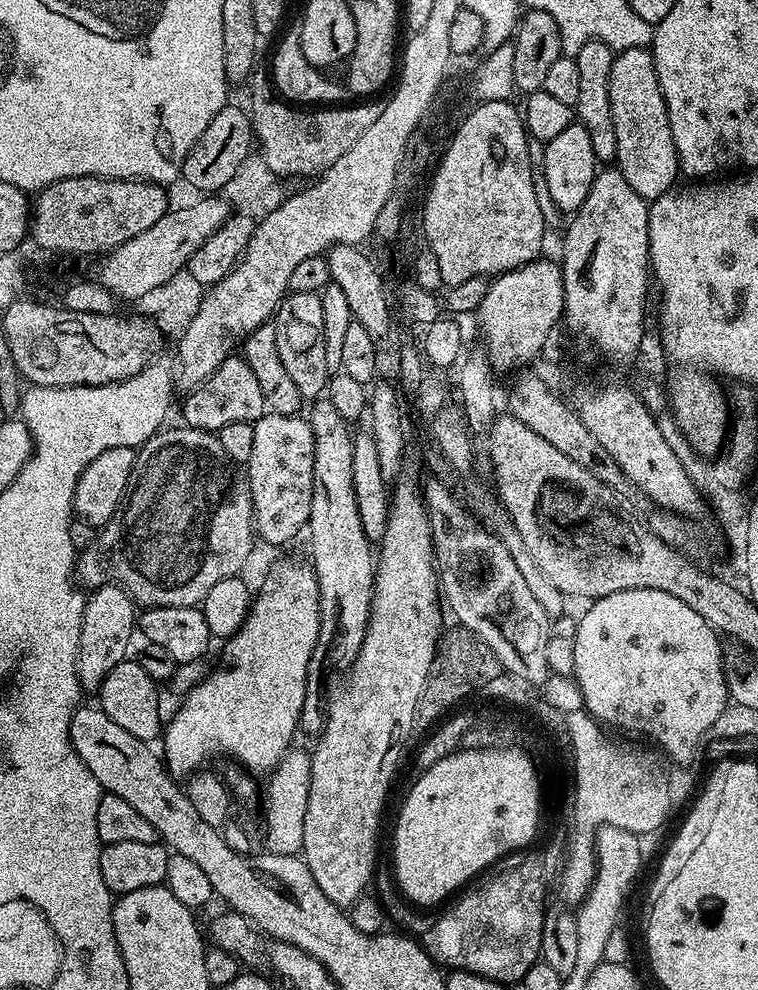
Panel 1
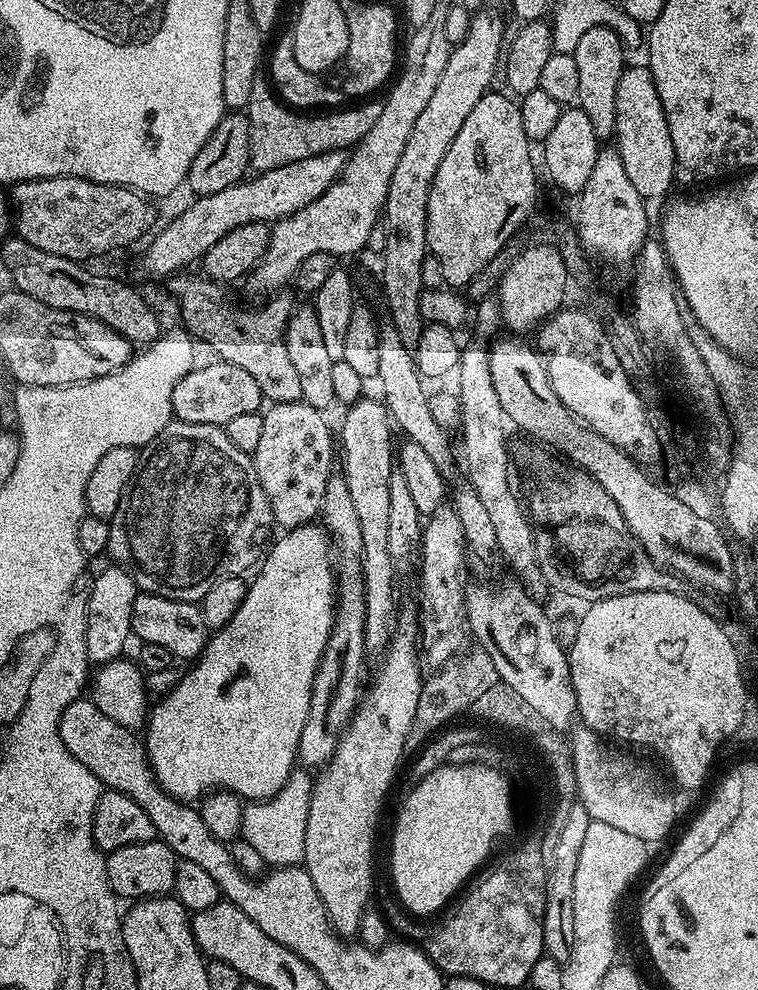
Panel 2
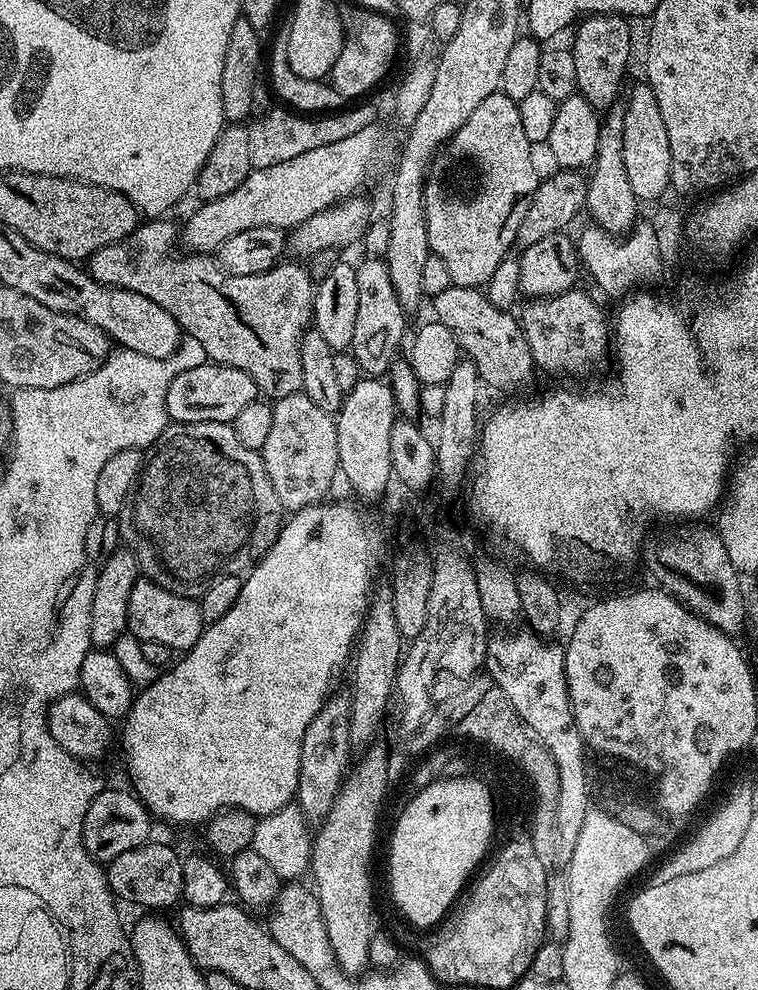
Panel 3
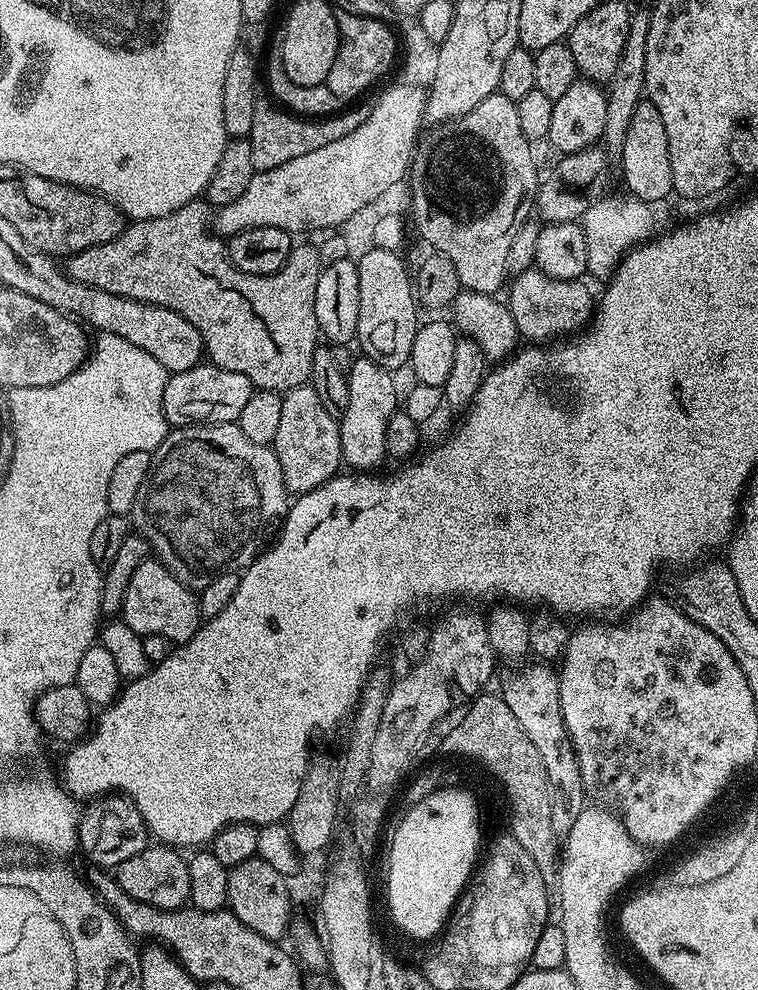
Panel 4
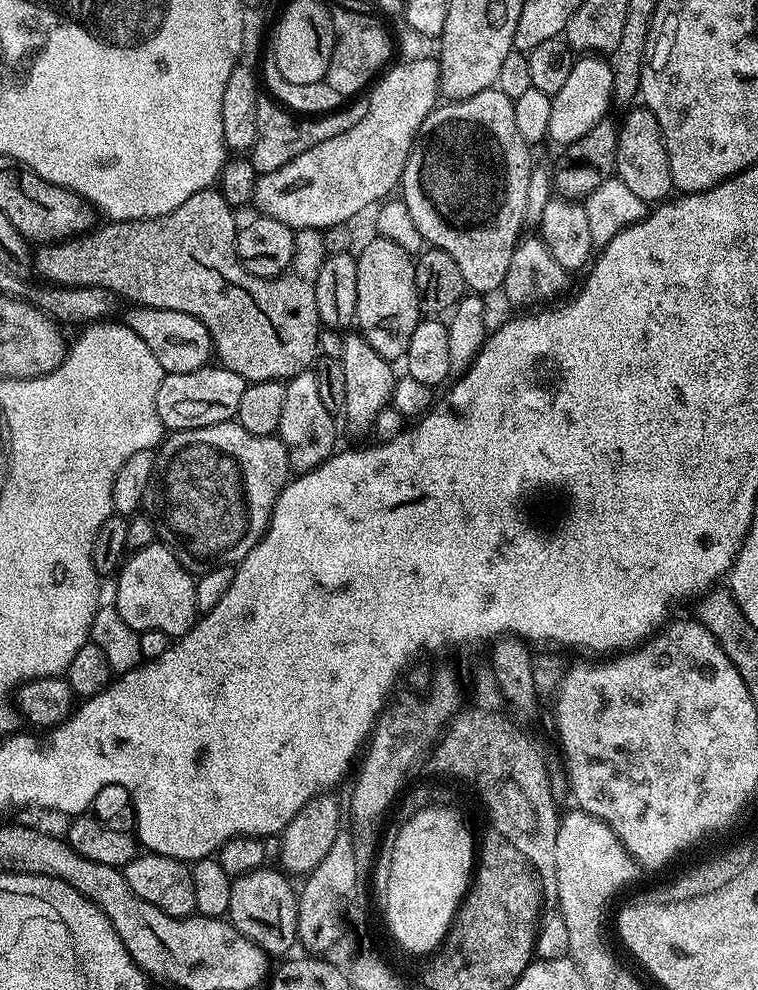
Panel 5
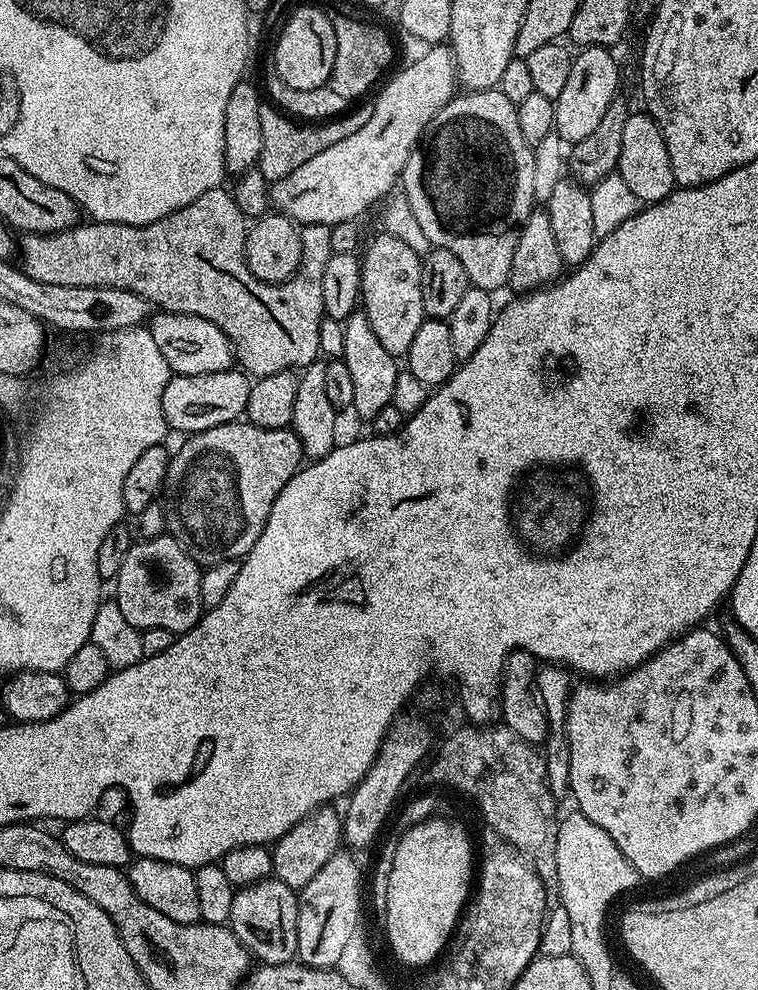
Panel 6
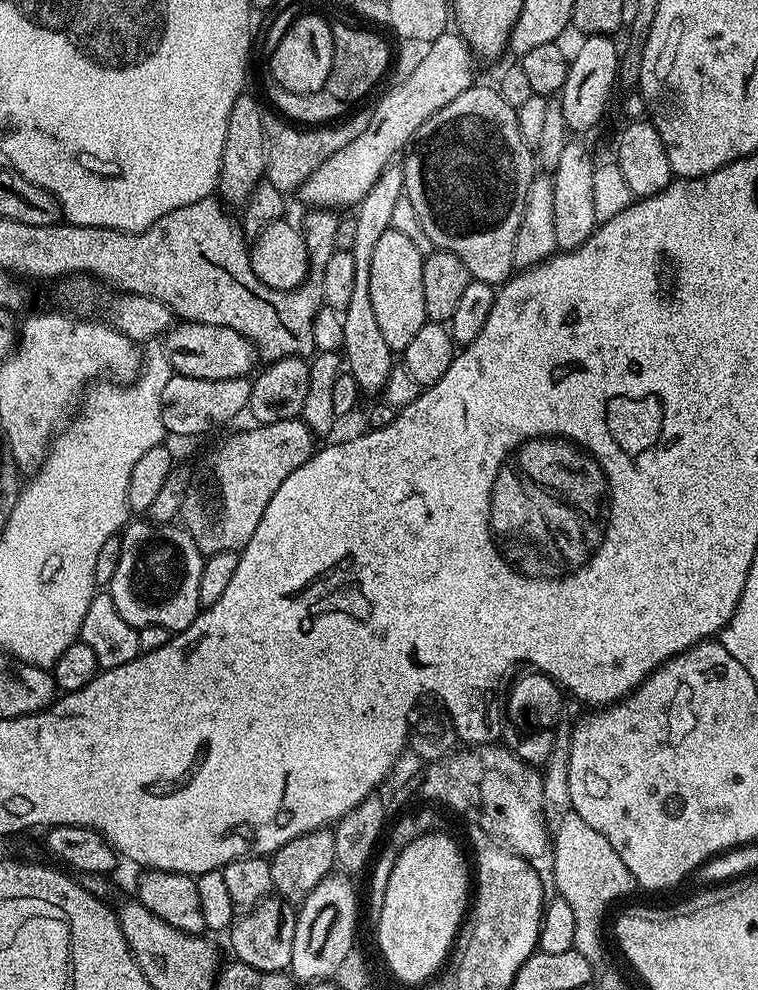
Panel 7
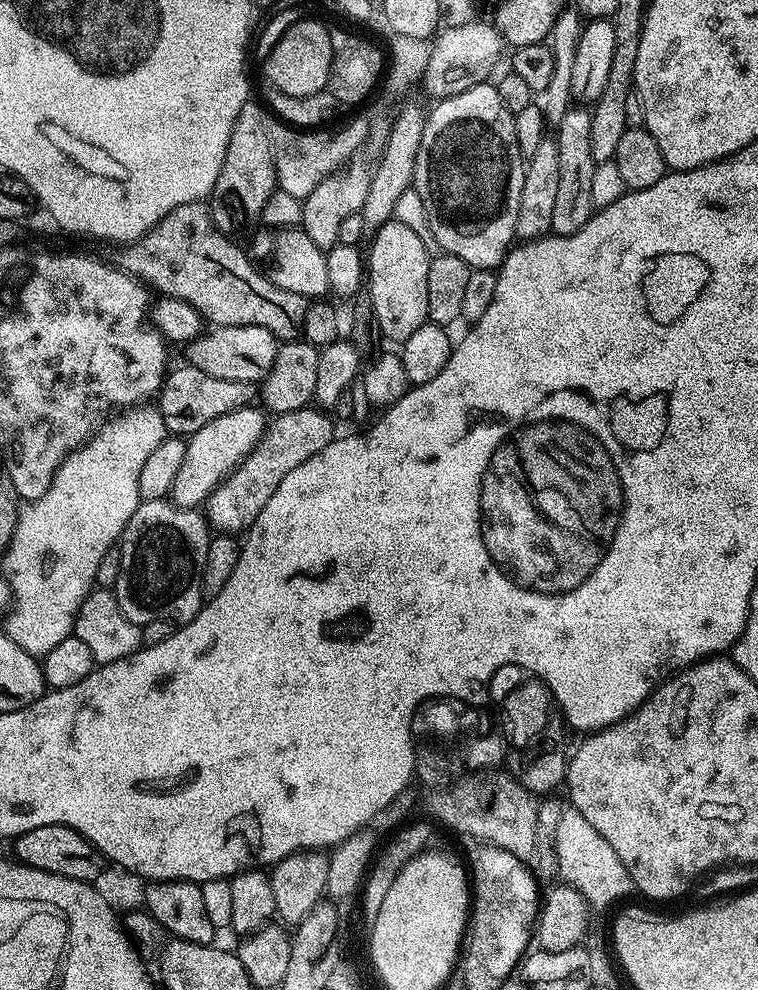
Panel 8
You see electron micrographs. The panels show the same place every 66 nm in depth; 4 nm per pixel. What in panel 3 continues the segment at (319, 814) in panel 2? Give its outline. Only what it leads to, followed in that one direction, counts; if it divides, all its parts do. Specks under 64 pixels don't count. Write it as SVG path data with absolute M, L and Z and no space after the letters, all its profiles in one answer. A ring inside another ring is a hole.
M372 746L363 753L360 761L351 765L345 775L344 784L334 798L328 815L315 829L312 837L312 867L310 880L320 903L320 913L326 926L326 938L330 938L330 950L338 958L338 966L343 972L360 974L369 967L370 938L372 928L372 851L376 848L376 823L380 820L380 807L388 792L388 756L382 749Z

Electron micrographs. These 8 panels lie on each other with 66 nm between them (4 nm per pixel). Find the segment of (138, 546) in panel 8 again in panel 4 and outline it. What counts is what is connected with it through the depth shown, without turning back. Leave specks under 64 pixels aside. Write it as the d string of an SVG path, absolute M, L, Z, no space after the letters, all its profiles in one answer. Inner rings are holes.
M155 558L142 561L138 570L134 570L130 586L126 586L122 618L126 626L140 636L162 634L162 638L170 638L176 646L194 638L202 623L197 593L178 582L178 578L172 576L172 571Z

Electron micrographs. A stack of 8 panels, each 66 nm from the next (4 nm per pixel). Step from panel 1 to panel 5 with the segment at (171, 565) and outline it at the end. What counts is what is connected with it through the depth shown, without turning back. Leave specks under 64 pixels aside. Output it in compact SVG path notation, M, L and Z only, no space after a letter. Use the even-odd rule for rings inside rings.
M227 420L214 426L173 431L159 445L156 452L156 469L152 472L152 481L148 483L148 492L144 495L143 507L146 509L147 515L156 528L157 537L175 552L176 556L180 559L182 567L193 574L203 574L222 566L239 565L240 561L246 559L250 554L250 550L254 550L256 543L267 532L268 523L272 521L272 511L276 505L276 499L280 497L280 491L284 489L284 485L288 483L289 479L288 448L283 440L276 436L255 436L254 434L250 434L250 430L246 430L239 422Z

